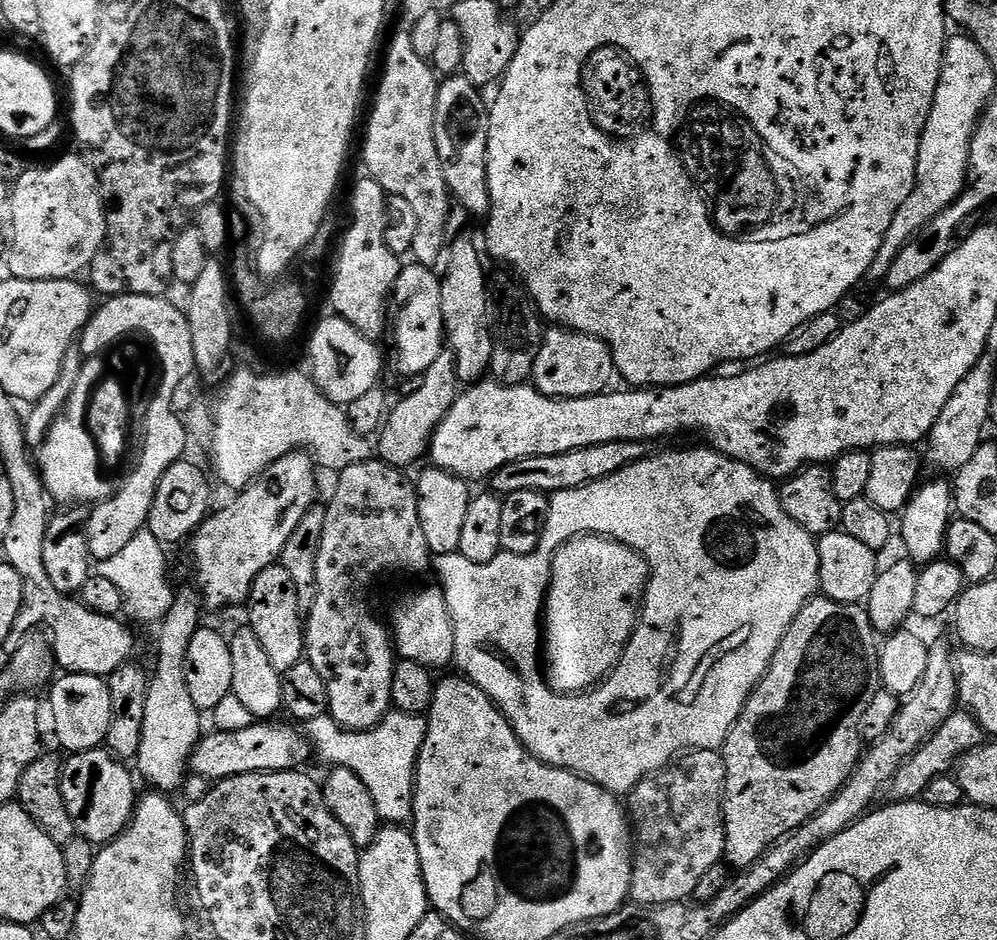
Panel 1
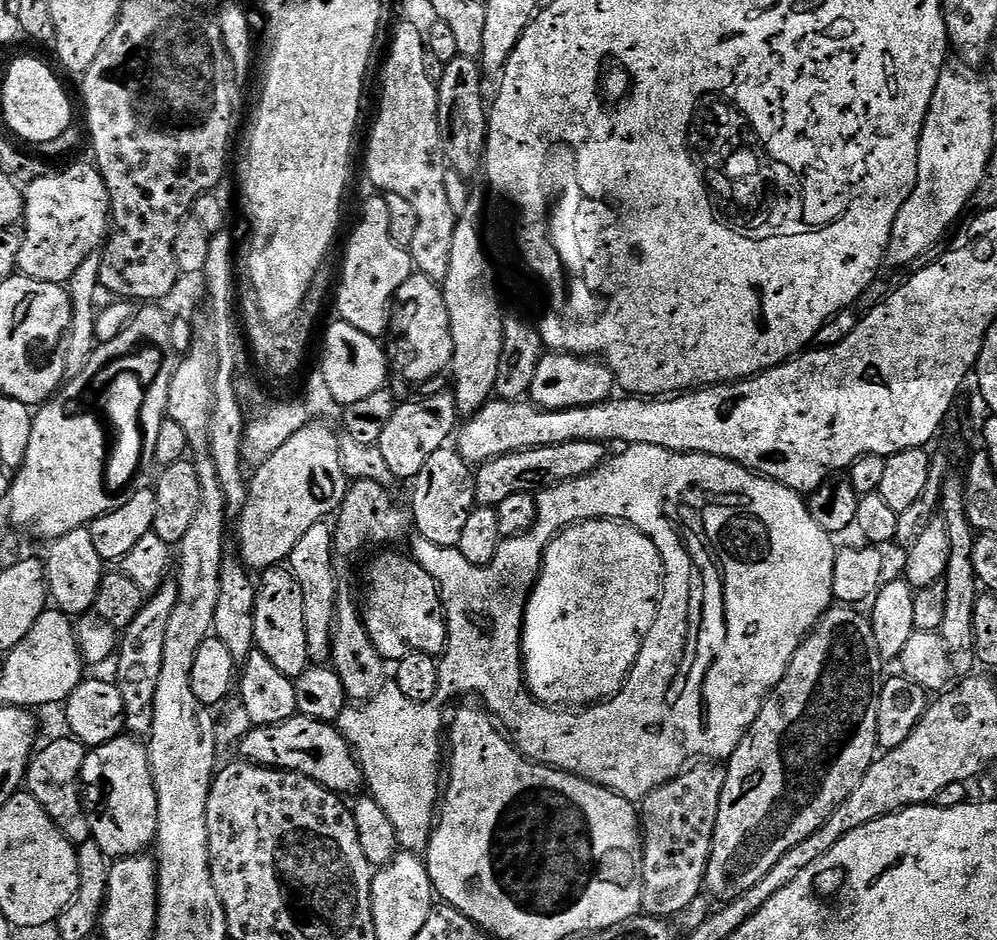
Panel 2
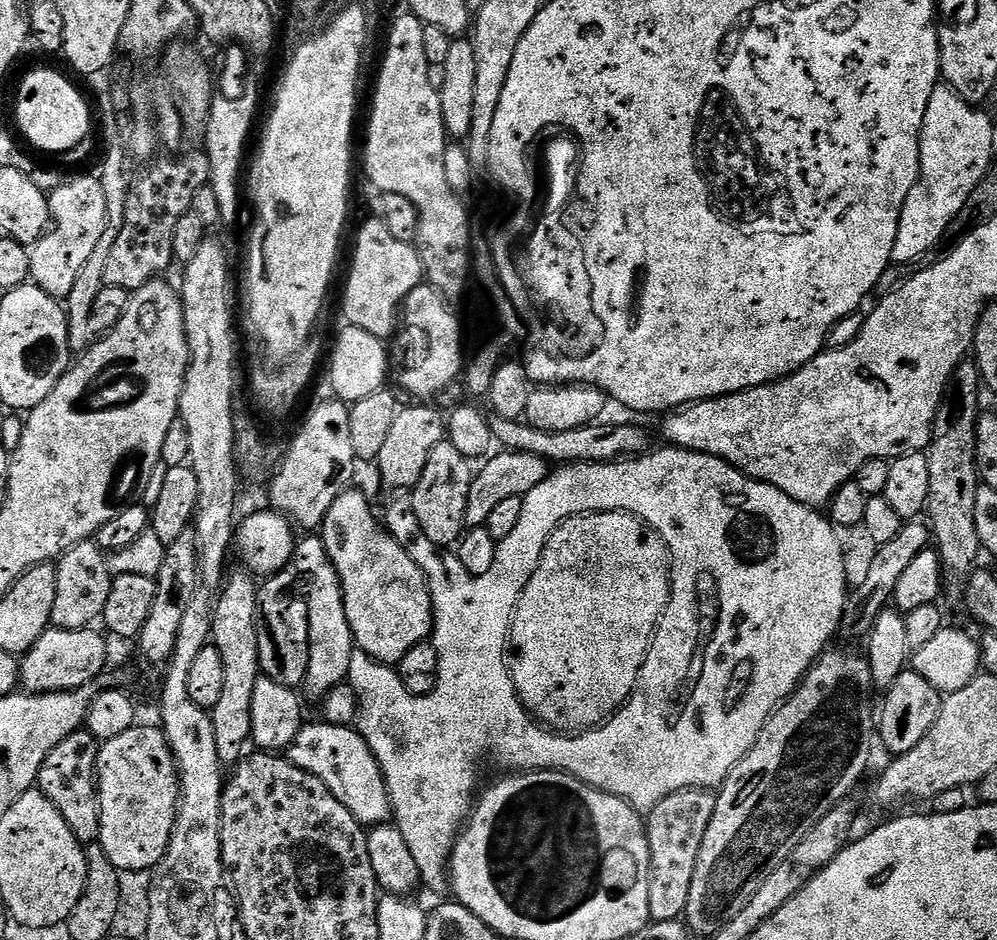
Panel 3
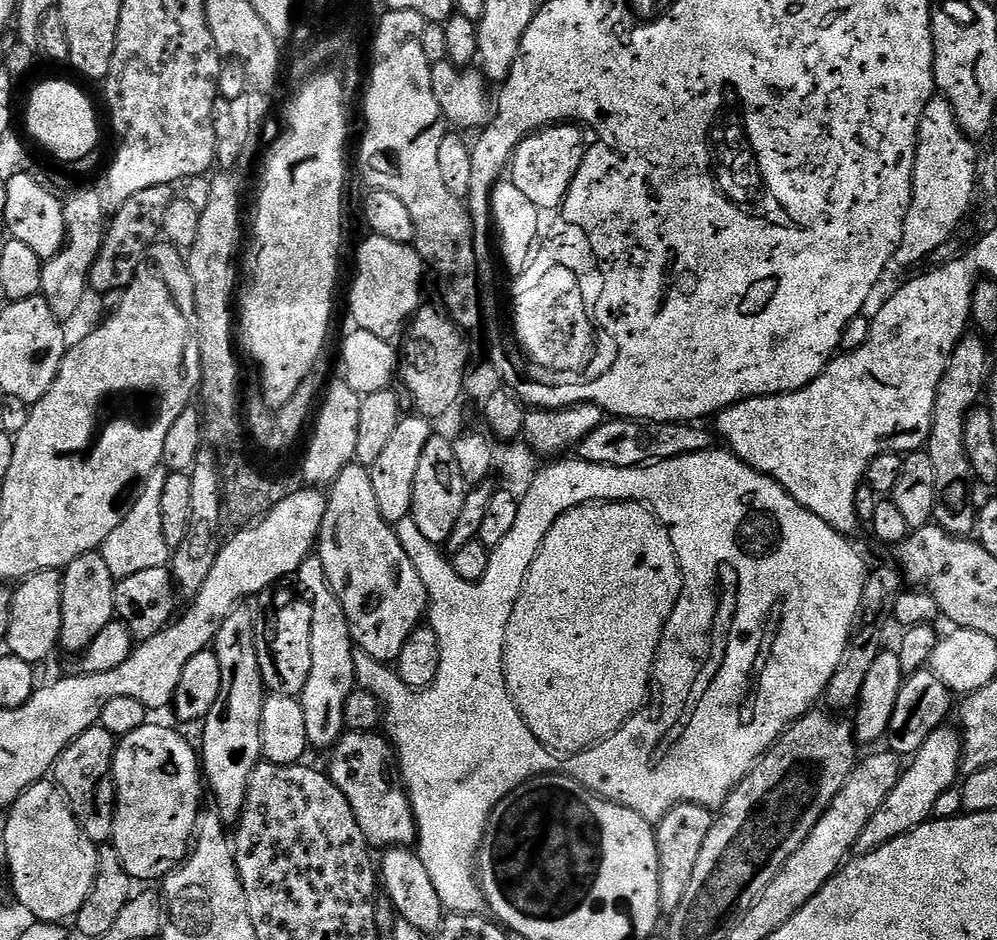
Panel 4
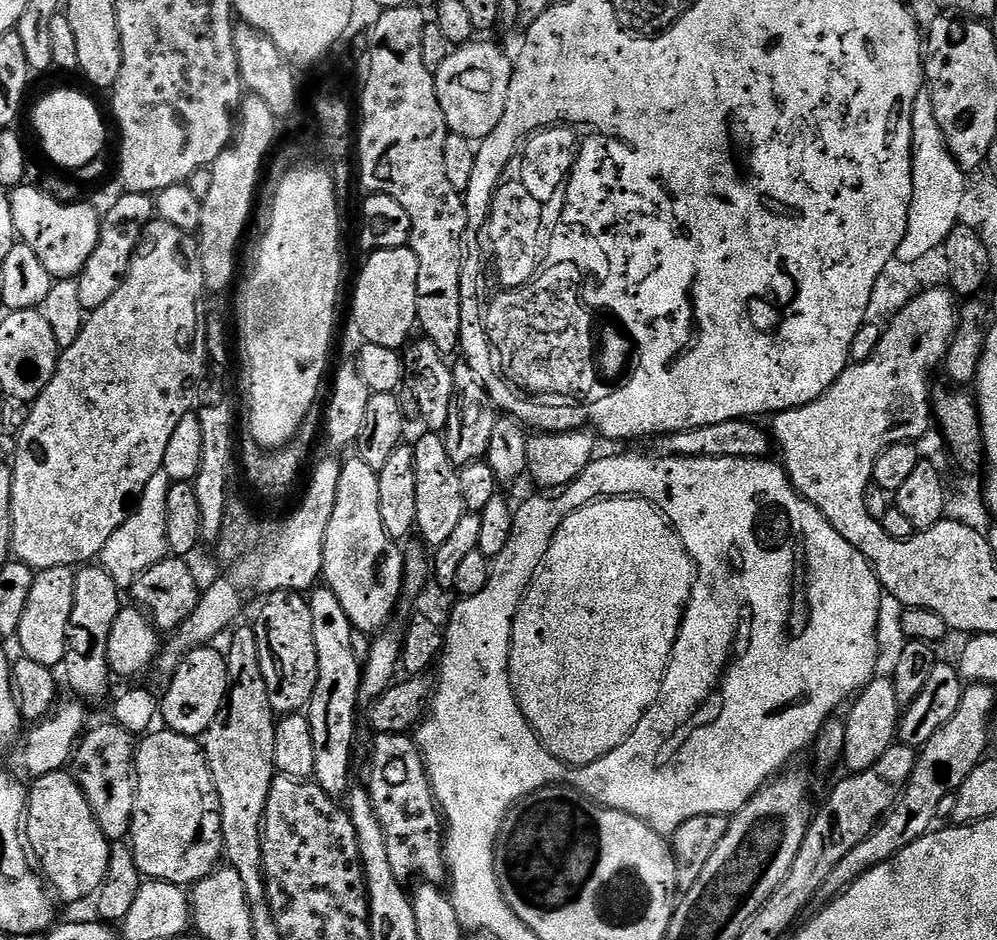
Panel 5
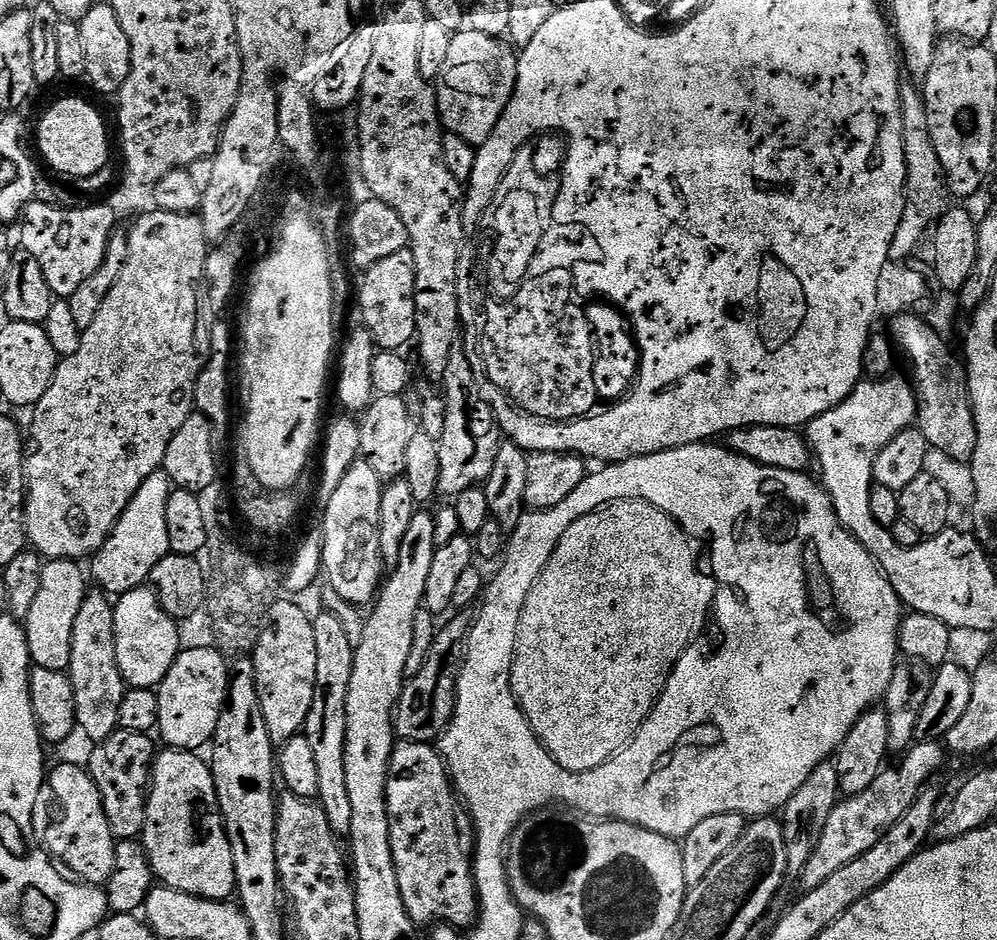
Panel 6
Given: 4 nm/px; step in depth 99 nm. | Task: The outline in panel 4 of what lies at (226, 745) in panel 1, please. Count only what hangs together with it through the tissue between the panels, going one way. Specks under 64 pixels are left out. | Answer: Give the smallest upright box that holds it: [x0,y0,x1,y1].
[327,730,416,850]

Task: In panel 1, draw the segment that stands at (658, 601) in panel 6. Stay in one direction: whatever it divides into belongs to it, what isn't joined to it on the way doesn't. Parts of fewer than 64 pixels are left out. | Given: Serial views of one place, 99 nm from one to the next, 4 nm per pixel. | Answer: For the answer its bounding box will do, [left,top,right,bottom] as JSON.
[542,536,649,694]

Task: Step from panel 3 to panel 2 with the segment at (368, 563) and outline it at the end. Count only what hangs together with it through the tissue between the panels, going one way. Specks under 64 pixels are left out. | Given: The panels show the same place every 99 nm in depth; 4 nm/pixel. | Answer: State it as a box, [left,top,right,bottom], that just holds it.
[362,554,448,662]

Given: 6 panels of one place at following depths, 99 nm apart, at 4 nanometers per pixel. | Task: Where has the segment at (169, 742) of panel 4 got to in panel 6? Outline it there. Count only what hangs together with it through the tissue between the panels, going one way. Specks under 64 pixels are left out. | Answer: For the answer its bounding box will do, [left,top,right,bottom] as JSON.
[142,747,236,900]

